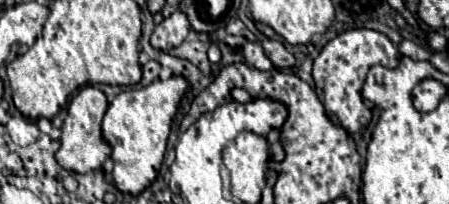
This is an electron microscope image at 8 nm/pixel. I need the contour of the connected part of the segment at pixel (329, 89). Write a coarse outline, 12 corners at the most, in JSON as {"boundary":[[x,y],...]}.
{"boundary":[[365,28],[341,32],[313,62],[331,122],[361,134],[373,110],[367,70],[397,68],[399,48]]}

